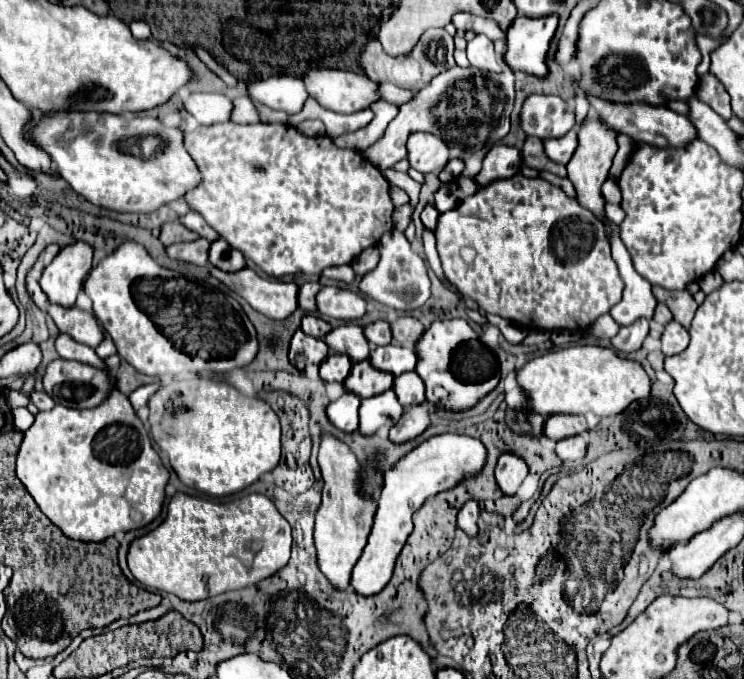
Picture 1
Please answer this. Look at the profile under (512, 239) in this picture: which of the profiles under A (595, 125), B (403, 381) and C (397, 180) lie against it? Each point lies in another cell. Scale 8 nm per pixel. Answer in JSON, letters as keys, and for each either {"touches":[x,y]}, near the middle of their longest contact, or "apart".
{"A":{"touches":[589,209]},"B":"apart","C":"apart"}

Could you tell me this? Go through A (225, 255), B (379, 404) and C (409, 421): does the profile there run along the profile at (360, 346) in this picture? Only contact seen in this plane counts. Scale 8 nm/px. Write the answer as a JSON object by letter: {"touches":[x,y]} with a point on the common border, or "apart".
{"A":"apart","B":"apart","C":"apart"}

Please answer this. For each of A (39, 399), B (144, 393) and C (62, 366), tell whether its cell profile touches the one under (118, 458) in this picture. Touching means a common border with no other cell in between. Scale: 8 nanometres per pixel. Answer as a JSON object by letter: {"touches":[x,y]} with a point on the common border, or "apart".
{"A":{"touches":[48,410]},"B":{"touches":[132,405]},"C":{"touches":[85,408]}}

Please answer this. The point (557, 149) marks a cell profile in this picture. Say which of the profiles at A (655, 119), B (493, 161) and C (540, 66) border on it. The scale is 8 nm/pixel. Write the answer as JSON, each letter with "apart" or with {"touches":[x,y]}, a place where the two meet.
{"A":"apart","B":"apart","C":"apart"}

